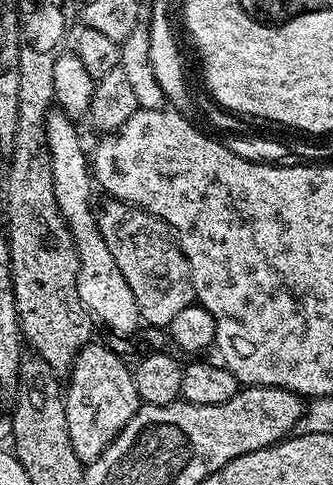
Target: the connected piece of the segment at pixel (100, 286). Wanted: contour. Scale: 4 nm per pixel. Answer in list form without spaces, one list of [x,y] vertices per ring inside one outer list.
[[[59,108],[49,110],[44,122],[50,164],[54,172],[54,196],[78,252],[78,296],[85,310],[99,325],[101,322],[102,325],[109,326],[116,334],[132,334],[136,325],[141,325],[142,322],[140,309],[134,300],[134,292],[130,292],[130,284],[126,284],[126,276],[122,276],[110,248],[106,248],[106,240],[102,240],[102,232],[96,223],[94,202],[92,206],[94,179],[90,158],[86,146],[84,150],[80,143],[80,134],[76,131],[75,124],[77,123]]]

